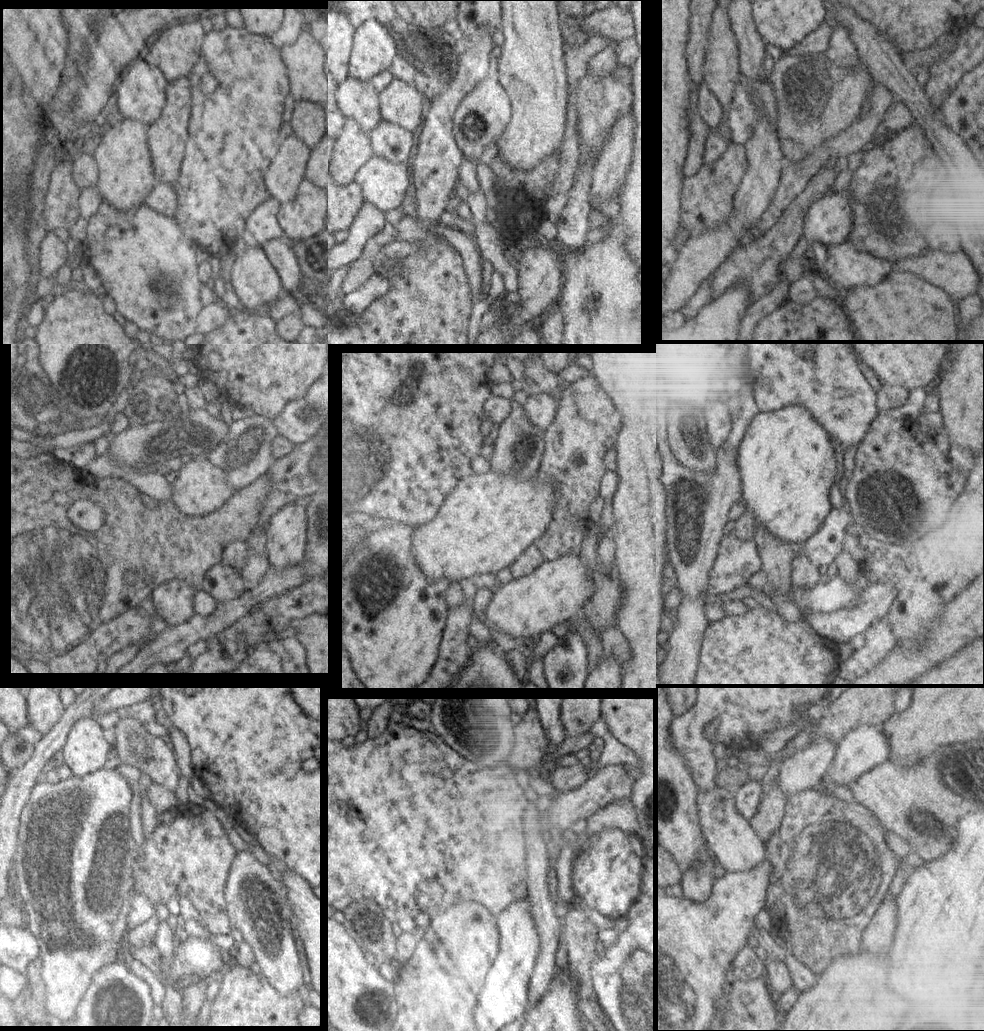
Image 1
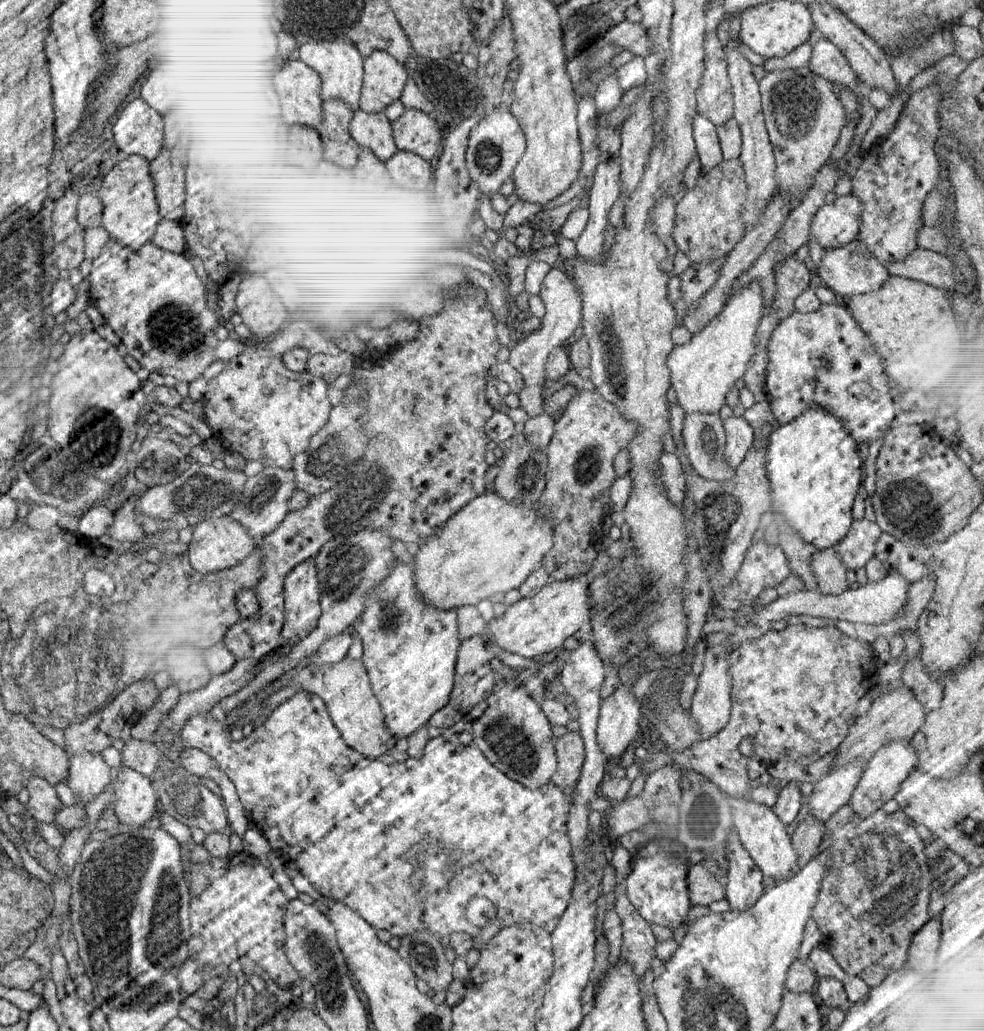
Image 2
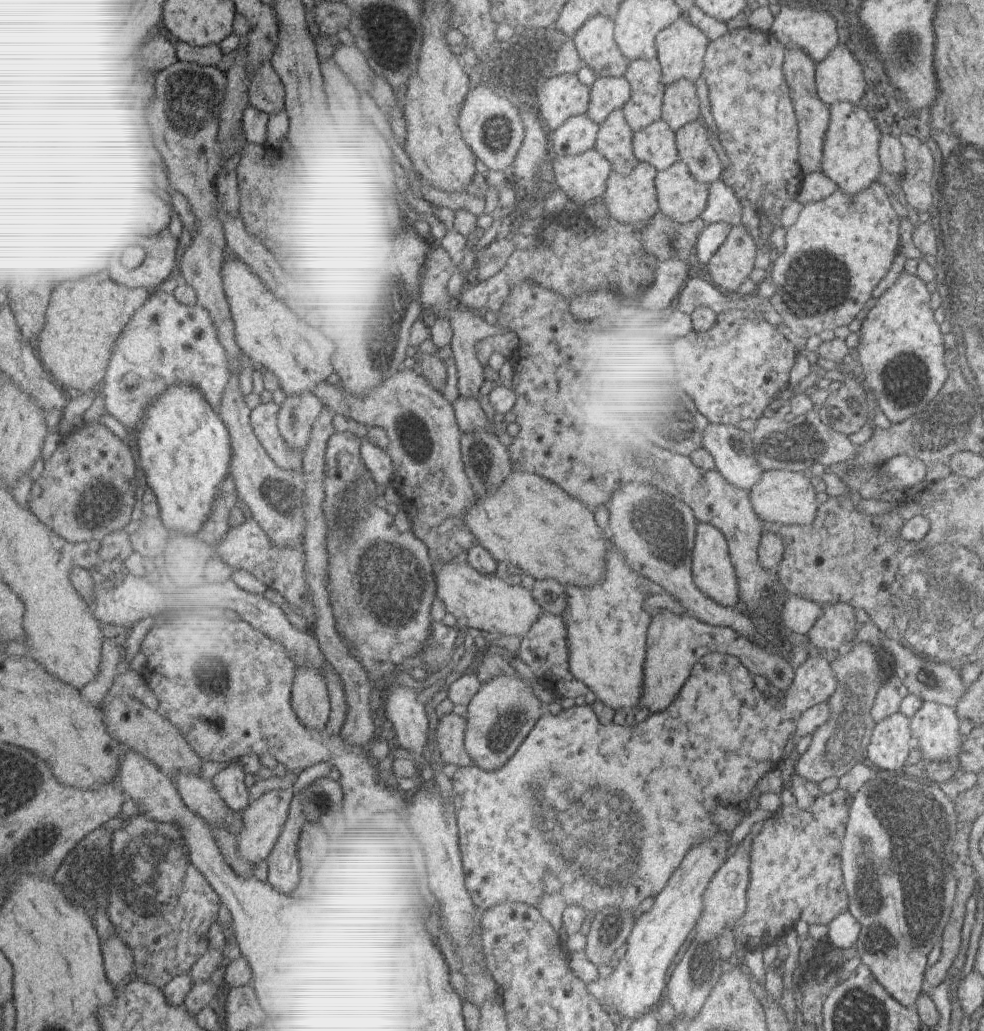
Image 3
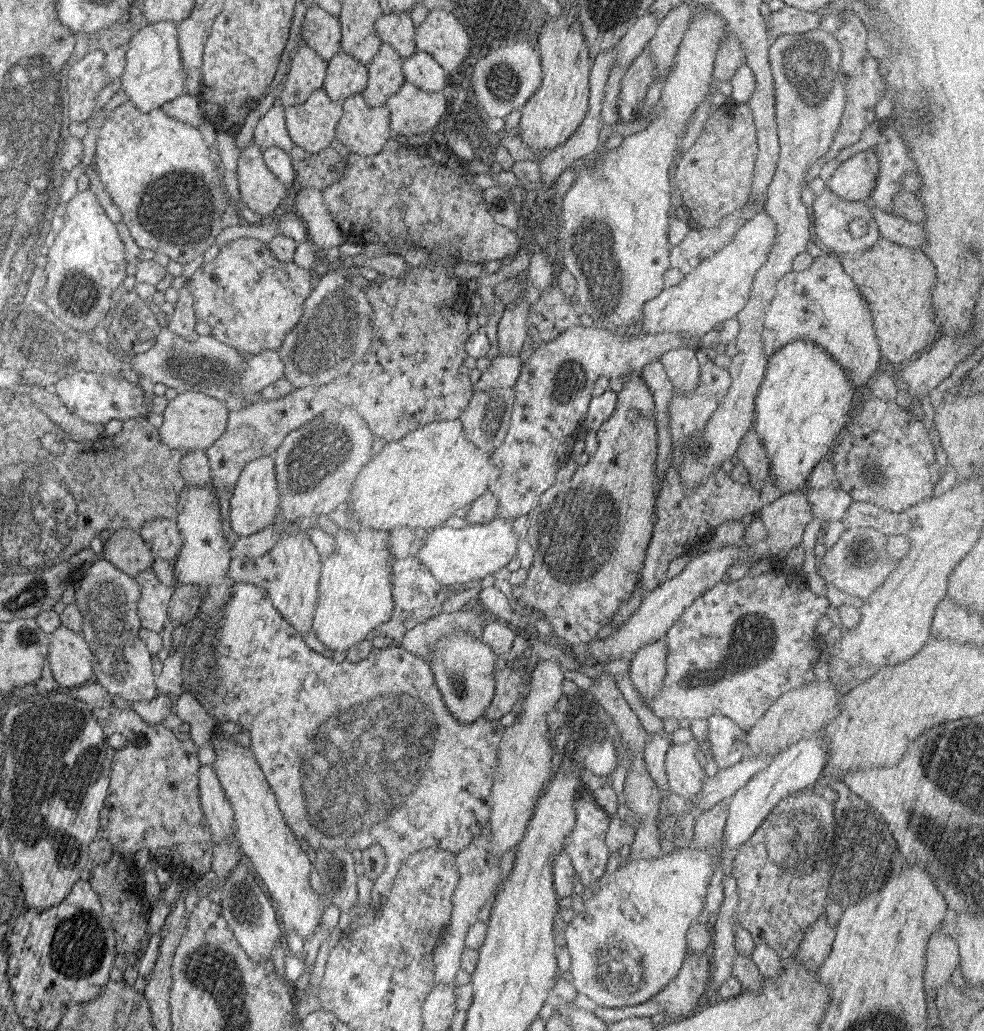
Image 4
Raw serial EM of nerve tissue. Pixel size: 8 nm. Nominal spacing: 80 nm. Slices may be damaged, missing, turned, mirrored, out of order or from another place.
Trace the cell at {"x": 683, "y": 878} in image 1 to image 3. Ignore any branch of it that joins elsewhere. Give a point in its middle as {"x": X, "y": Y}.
{"x": 283, "y": 872}

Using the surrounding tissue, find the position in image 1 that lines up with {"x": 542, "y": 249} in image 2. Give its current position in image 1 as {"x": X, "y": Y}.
{"x": 521, "y": 225}

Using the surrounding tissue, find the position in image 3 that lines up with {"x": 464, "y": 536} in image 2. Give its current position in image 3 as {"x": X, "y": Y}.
{"x": 543, "y": 506}

